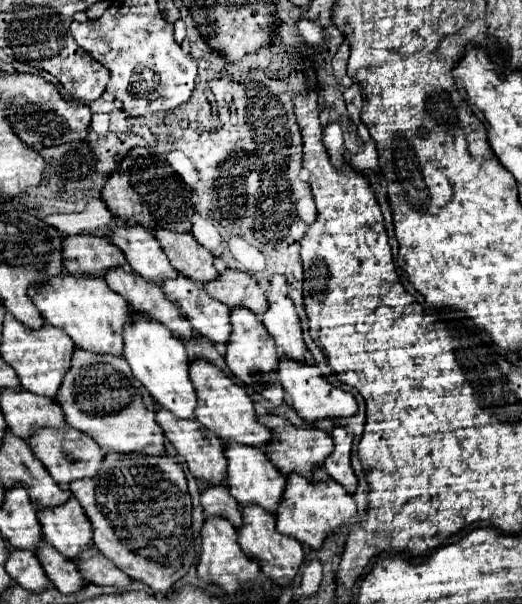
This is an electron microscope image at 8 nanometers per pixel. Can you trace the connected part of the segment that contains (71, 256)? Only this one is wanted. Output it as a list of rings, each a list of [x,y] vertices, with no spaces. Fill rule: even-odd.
[[[74,235],[64,237],[62,241],[62,261],[68,273],[72,275],[104,275],[112,267],[120,267],[126,263],[122,251],[108,239],[108,237],[94,237],[94,235]]]

